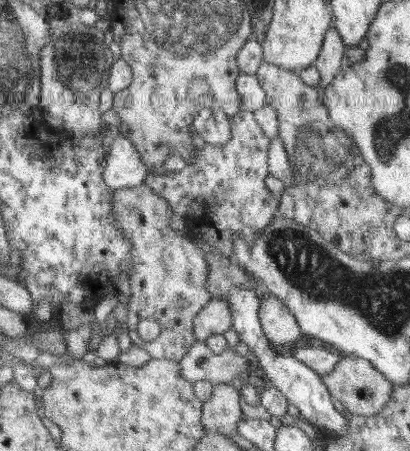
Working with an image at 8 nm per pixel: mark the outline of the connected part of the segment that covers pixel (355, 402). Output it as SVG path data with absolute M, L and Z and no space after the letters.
M341 355L332 371L322 374L327 392L333 400L340 401L350 414L372 415L382 410L382 406L390 401L393 386L382 373L378 373L366 359L356 356Z

